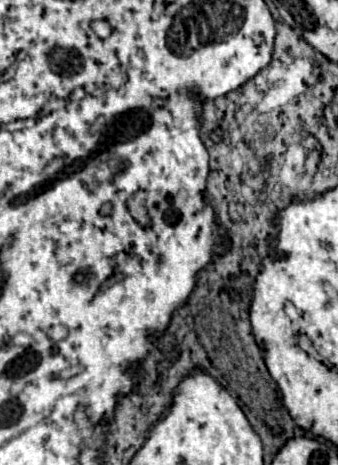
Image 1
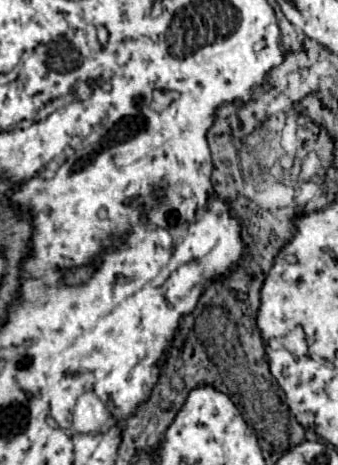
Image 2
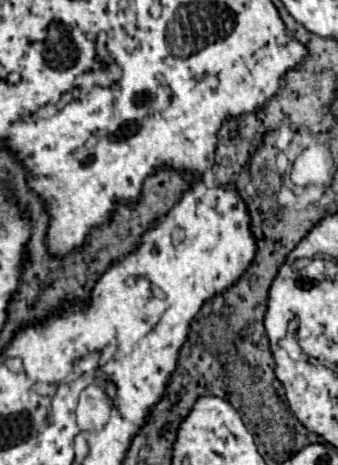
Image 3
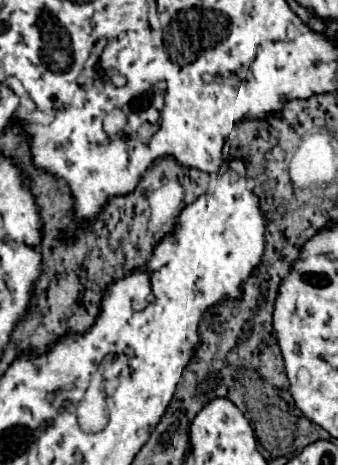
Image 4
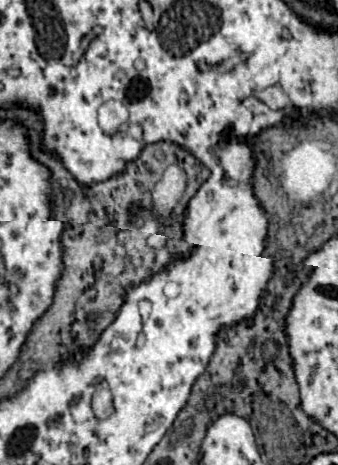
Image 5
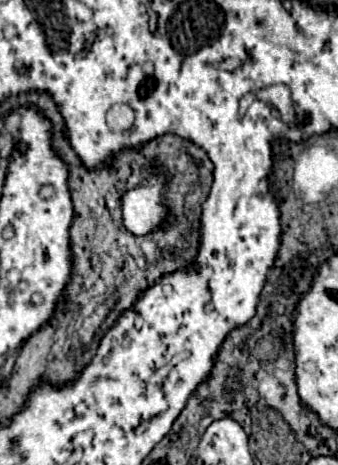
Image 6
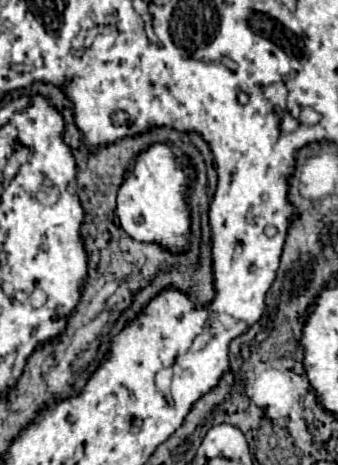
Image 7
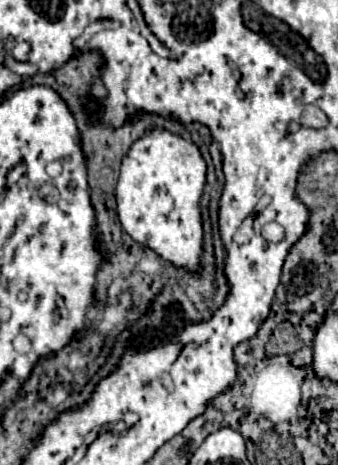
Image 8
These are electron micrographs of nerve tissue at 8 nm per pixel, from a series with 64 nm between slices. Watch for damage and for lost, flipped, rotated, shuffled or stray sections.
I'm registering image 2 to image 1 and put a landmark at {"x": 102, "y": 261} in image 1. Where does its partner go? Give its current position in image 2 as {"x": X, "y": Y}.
{"x": 102, "y": 261}

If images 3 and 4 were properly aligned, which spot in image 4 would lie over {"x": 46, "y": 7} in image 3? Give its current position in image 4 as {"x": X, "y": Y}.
{"x": 44, "y": 14}

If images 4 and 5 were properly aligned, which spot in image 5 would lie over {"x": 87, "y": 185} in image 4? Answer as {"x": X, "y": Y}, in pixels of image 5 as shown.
{"x": 82, "y": 177}

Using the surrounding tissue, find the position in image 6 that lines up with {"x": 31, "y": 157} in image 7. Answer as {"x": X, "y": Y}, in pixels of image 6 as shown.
{"x": 31, "y": 157}

